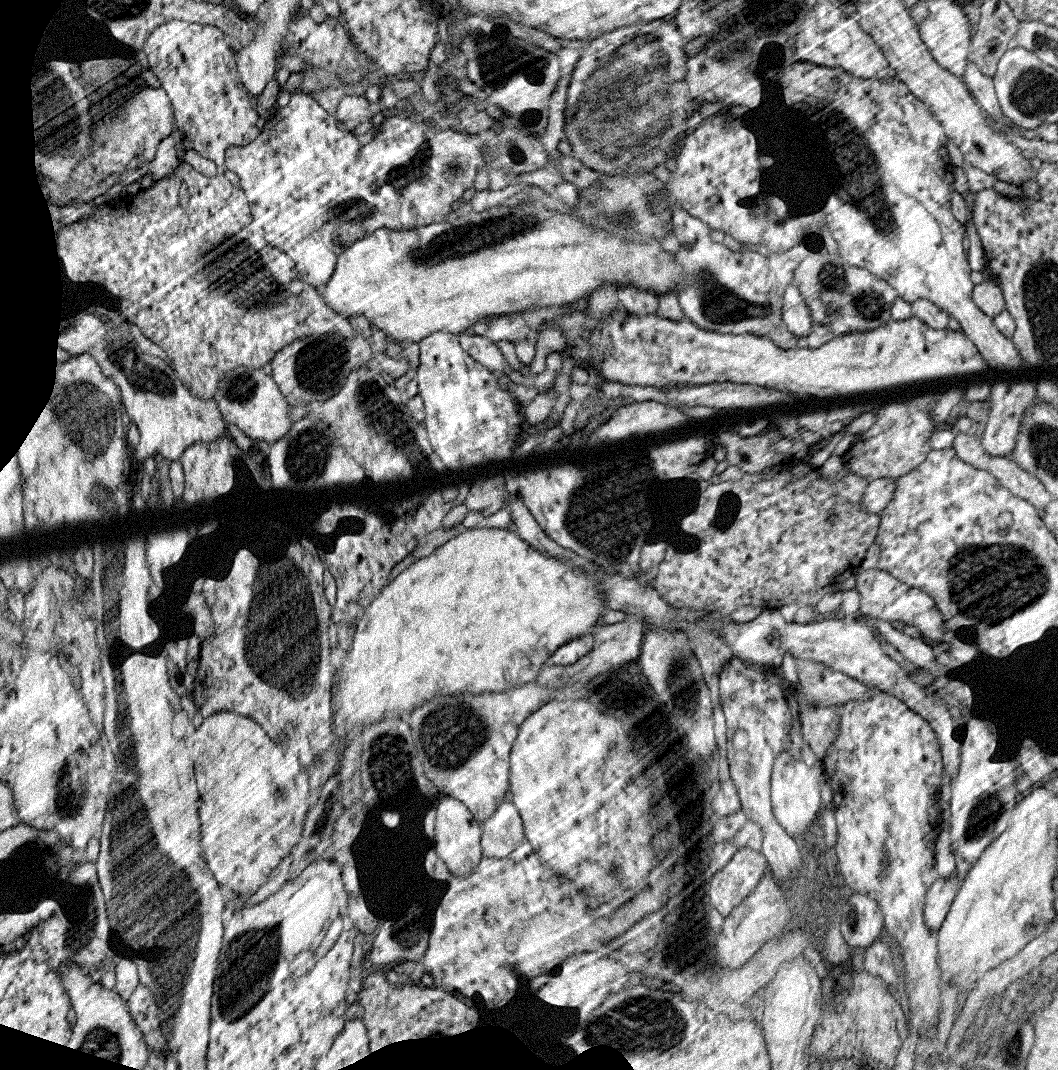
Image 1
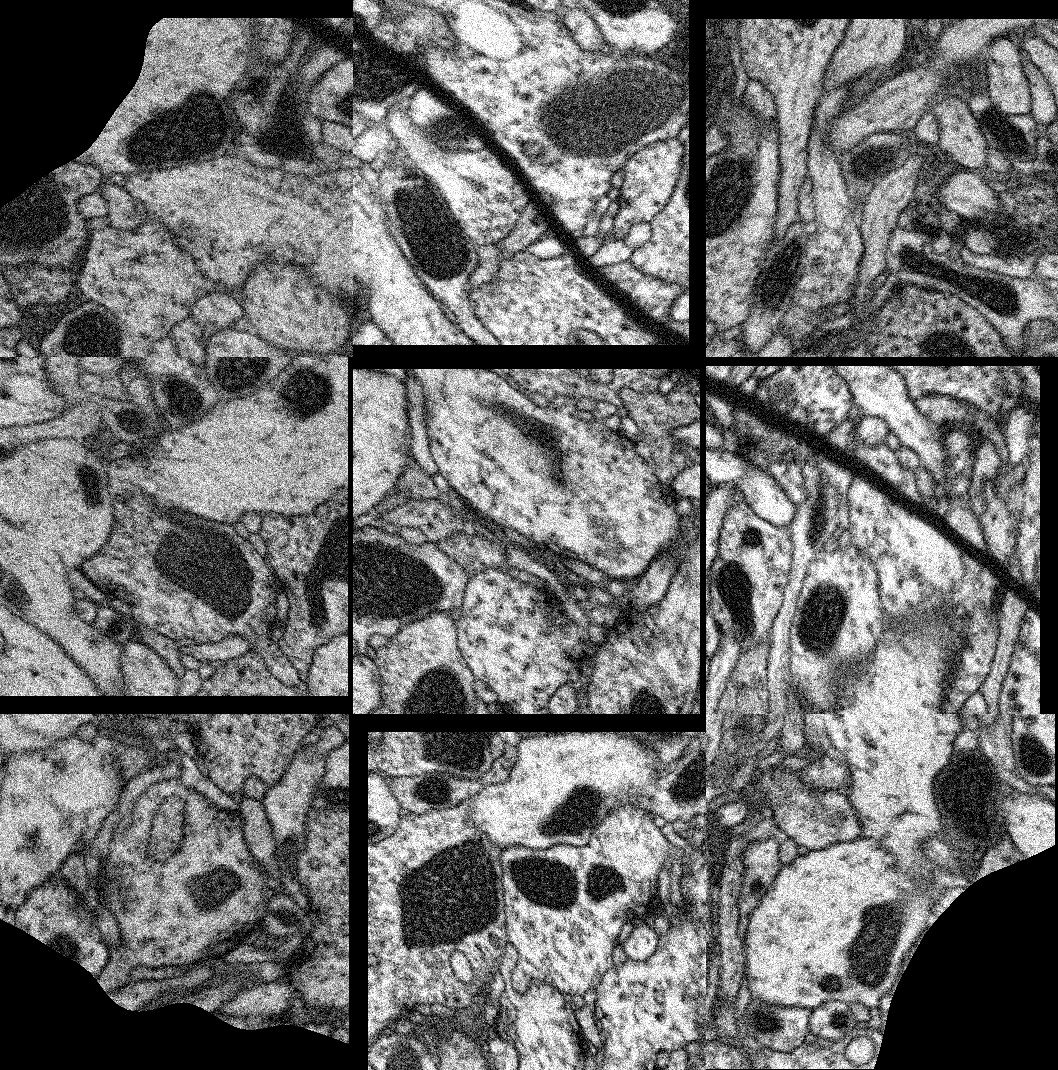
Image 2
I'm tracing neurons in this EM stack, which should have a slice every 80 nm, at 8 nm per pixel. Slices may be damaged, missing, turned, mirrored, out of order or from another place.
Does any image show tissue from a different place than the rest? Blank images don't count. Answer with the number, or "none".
none

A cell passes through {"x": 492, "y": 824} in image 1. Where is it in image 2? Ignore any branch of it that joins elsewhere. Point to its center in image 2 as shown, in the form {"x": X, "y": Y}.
{"x": 220, "y": 309}

